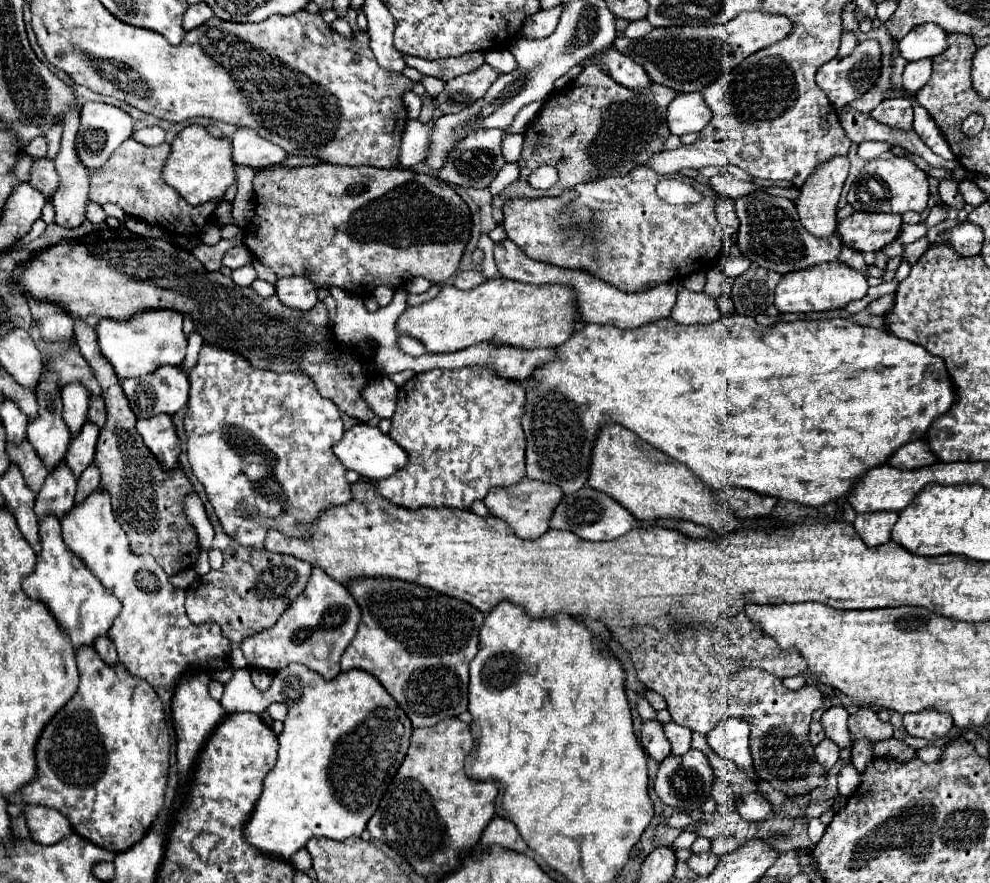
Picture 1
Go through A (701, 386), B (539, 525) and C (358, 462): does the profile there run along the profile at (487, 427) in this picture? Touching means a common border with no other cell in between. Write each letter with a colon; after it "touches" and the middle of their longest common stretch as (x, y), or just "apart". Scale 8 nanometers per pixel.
A: touches (524, 431)
B: touches (504, 487)
C: touches (397, 470)

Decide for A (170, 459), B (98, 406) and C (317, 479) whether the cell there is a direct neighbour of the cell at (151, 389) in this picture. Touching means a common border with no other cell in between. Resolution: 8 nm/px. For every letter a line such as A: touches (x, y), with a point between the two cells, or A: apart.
A: touches (154, 415)
B: apart
C: touches (189, 389)

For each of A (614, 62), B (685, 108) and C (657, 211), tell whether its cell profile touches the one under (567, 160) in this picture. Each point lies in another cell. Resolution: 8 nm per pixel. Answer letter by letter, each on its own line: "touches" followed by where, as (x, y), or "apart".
A: touches (625, 86)
B: touches (665, 114)
C: touches (566, 191)

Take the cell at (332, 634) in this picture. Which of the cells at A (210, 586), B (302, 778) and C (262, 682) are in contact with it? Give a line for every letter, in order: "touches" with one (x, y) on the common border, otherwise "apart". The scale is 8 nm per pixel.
A: touches (282, 613)
B: touches (309, 669)
C: touches (263, 669)

